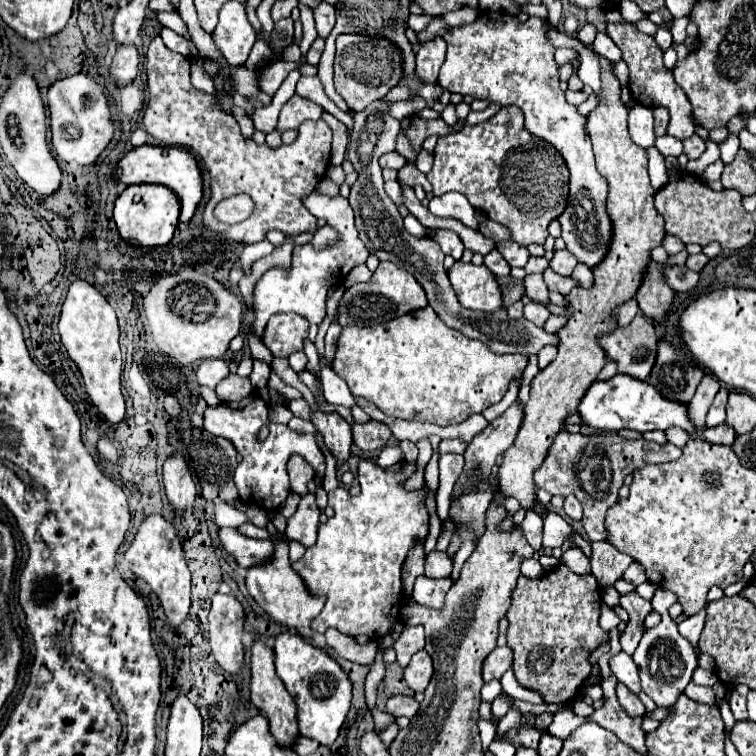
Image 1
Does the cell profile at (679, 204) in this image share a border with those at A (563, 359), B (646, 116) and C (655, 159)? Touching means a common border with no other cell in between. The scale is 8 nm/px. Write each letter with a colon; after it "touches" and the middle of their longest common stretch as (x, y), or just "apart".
A: touches (658, 212)
B: apart
C: touches (663, 185)

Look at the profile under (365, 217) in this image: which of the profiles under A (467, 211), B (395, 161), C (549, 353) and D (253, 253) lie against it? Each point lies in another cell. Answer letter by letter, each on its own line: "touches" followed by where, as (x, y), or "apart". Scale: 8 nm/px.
A: apart
B: touches (382, 155)
C: touches (544, 346)
D: apart

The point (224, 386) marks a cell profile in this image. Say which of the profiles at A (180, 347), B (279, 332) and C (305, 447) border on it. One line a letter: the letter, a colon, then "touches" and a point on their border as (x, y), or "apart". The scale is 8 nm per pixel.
A: apart
B: apart
C: touches (239, 399)

